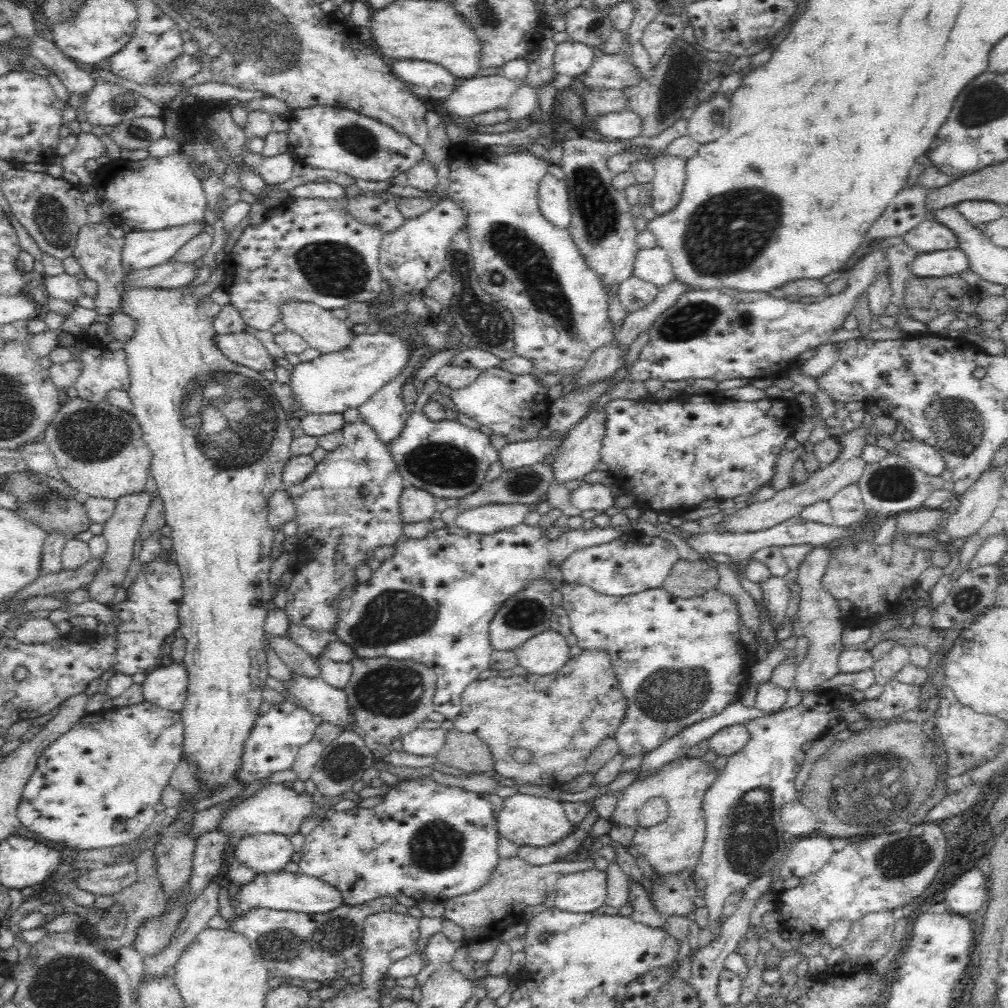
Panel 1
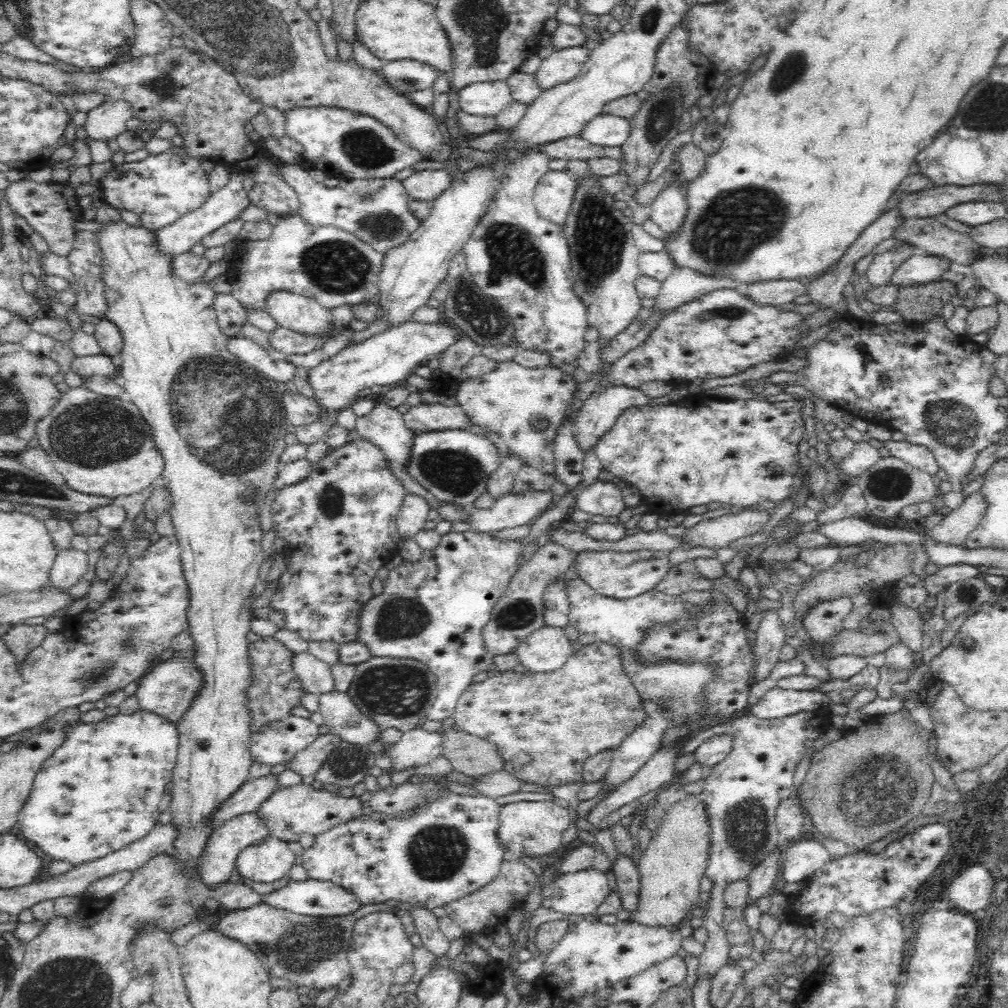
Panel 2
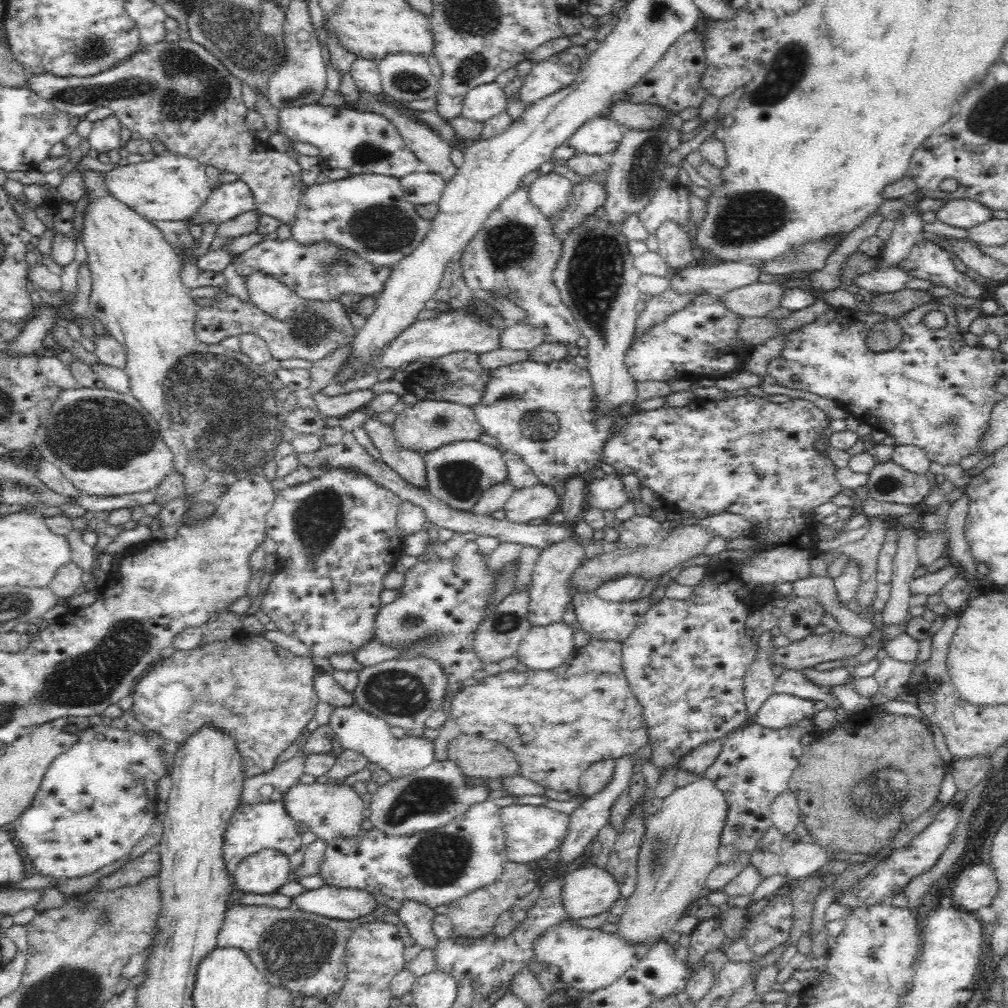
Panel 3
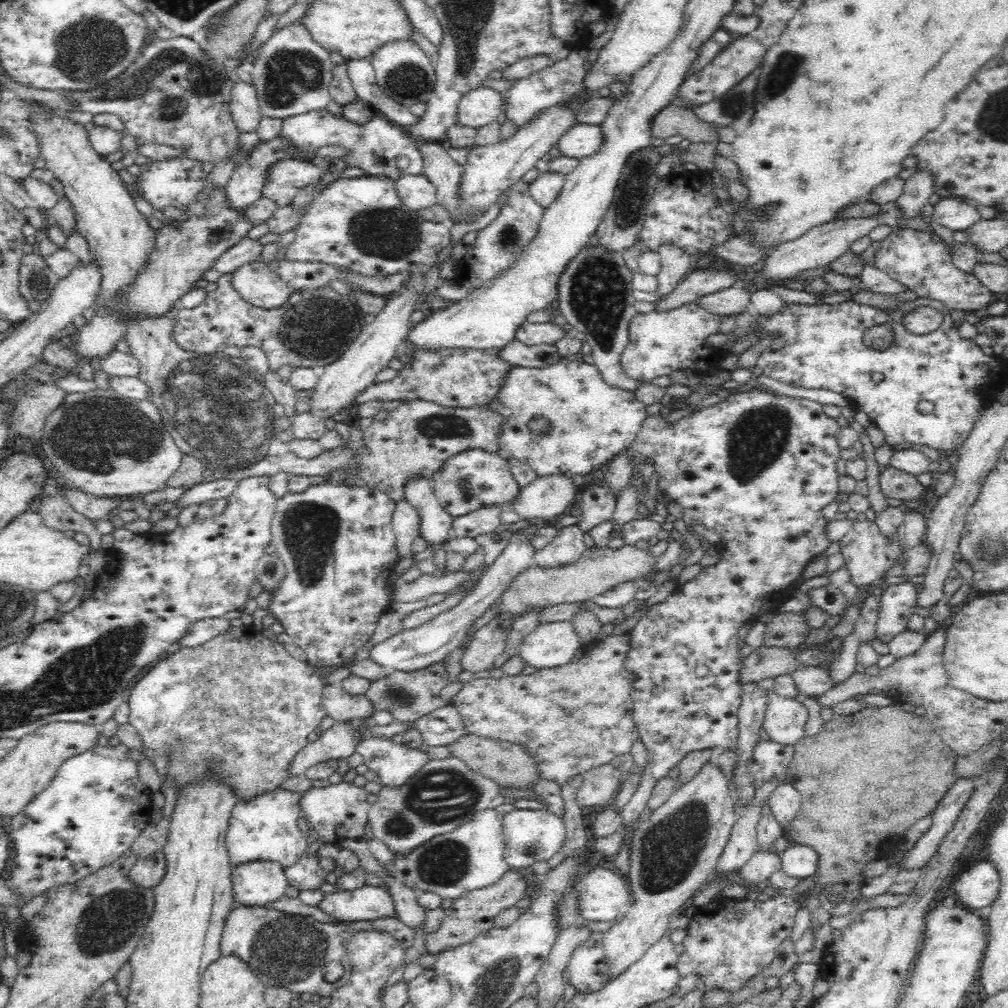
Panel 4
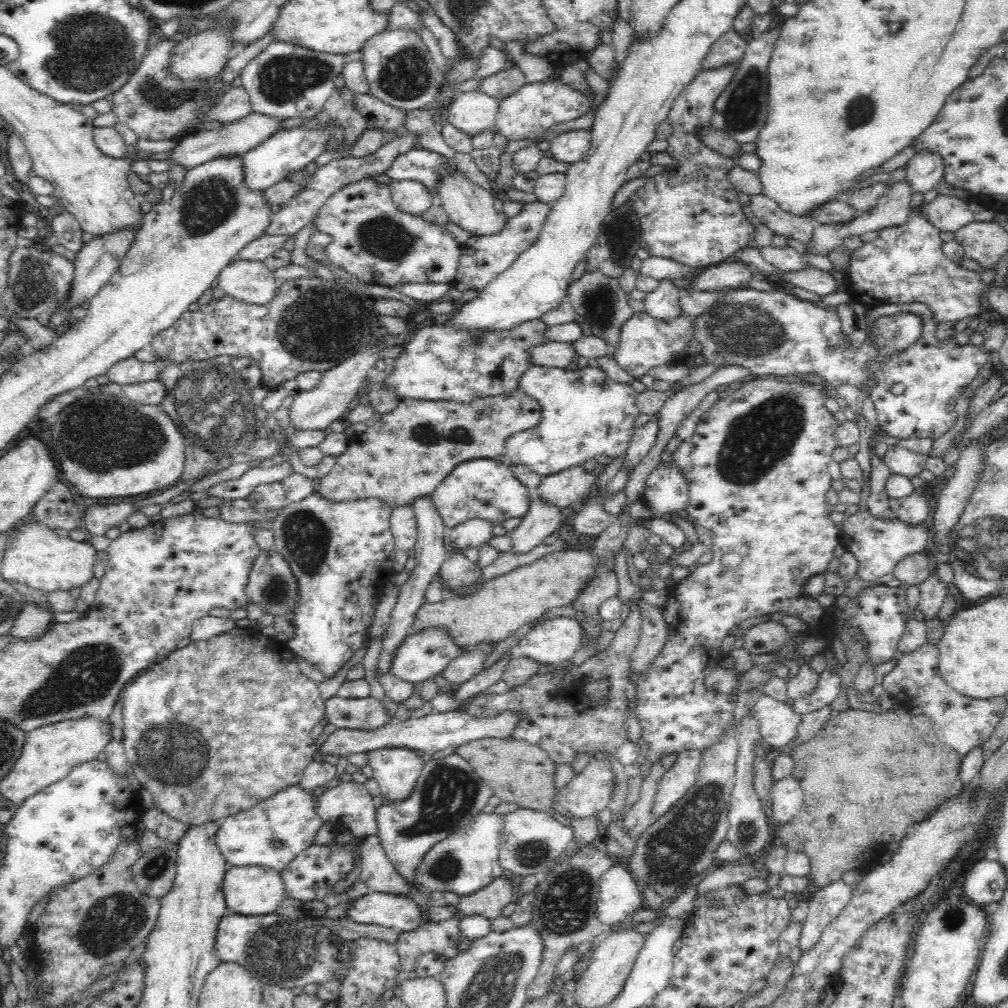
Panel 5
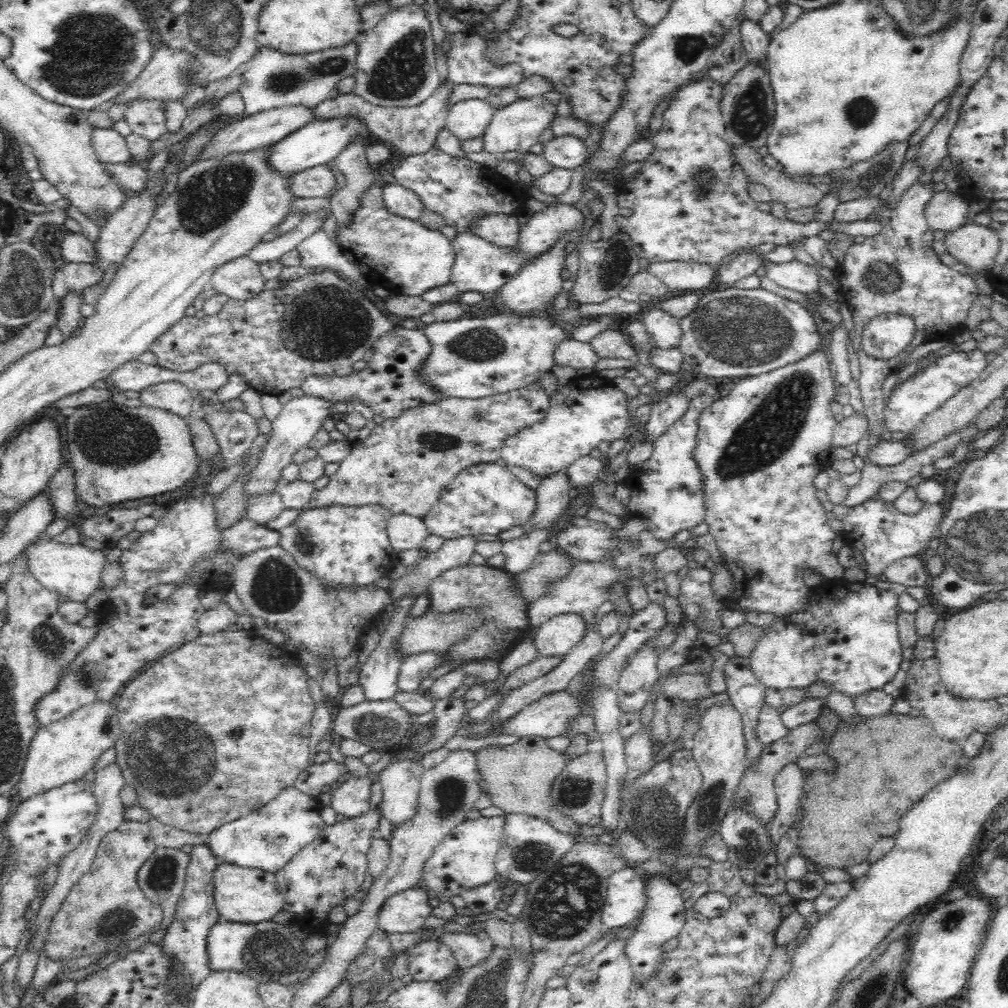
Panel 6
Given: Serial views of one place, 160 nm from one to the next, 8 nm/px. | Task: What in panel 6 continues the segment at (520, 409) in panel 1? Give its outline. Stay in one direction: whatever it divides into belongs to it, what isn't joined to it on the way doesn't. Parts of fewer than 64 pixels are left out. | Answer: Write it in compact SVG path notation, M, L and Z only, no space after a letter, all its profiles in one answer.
M552 371L544 372L538 376L538 383L549 398L550 408L547 415L533 425L519 430L517 434L506 438L501 446L501 458L508 465L521 466L538 476L547 477L560 471L565 471L572 462L581 456L589 455L592 450L603 442L612 443L625 436L629 426L626 404L628 395L614 385L613 379L600 376L593 371L583 371L571 378L567 383L560 384Z

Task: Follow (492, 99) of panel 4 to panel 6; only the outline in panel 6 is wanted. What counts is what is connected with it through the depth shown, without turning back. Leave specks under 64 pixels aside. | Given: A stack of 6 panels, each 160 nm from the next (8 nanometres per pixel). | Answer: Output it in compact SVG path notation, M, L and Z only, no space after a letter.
M479 98L460 100L449 106L445 127L462 141L482 136L495 110L489 102Z

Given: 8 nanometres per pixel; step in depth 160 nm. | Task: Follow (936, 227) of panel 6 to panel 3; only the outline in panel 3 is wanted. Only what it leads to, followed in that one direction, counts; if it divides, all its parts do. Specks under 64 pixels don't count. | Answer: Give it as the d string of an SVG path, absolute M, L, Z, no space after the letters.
M951 199L935 213L937 221L968 230L994 218L993 212L971 199Z

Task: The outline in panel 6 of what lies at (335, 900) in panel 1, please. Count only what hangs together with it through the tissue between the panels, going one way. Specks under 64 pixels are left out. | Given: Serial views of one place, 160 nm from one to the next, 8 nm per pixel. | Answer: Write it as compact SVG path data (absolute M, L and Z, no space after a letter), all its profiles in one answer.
M414 886L408 890L403 890L402 892L392 894L392 896L388 896L388 898L382 902L380 912L378 912L378 929L382 929L385 932L406 933L422 929L426 918L432 915L430 914L432 907L428 905L428 902L426 901L427 898L428 894L418 886Z

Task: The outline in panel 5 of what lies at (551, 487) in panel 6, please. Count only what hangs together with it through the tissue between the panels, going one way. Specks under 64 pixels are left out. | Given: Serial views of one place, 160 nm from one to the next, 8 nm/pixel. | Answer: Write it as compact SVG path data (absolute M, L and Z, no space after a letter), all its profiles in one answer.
M532 498L530 506L521 517L520 524L508 534L512 539L513 554L524 554L543 544L544 538L556 532L563 519L562 512L558 507Z

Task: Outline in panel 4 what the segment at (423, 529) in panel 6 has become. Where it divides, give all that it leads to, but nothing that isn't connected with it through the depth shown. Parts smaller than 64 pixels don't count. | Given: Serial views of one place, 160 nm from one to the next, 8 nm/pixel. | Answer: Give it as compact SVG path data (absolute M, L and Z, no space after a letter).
M405 498L397 502L391 522L399 552L398 562L393 568L393 572L397 575L403 575L410 566L415 564L412 561L413 552L410 546L415 538L421 536L420 521L418 511Z

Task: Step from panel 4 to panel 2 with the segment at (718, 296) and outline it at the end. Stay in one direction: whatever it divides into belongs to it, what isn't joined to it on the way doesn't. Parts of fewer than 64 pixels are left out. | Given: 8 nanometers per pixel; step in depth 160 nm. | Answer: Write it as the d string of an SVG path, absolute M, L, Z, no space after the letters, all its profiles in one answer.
M782 279L754 282L741 286L740 292L750 295L760 305L782 305L796 300L808 292L800 279Z

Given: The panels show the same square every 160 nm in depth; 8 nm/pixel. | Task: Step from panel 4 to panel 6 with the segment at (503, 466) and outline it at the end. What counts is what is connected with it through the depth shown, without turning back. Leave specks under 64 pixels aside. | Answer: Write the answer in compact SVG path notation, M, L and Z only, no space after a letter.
M482 462L462 469L444 488L438 502L422 517L429 534L445 540L466 534L500 534L530 520L536 508L536 491L520 482L506 467Z

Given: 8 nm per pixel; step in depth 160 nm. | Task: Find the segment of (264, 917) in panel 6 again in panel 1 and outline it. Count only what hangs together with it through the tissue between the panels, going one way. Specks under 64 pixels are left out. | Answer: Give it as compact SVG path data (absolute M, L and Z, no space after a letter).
M274 832L248 835L234 848L235 857L257 874L282 871L293 852L289 837Z

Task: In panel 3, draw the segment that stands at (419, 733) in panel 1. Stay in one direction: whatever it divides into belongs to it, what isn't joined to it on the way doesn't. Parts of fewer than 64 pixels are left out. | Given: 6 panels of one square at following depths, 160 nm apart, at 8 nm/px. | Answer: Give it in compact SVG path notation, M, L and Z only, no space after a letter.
M356 704L344 707L334 707L328 723L333 734L340 741L341 748L349 748L363 754L369 762L378 764L380 770L392 775L392 779L403 778L421 770L434 759L434 741L423 736L403 735L400 738L390 733L390 726L382 718L377 718Z

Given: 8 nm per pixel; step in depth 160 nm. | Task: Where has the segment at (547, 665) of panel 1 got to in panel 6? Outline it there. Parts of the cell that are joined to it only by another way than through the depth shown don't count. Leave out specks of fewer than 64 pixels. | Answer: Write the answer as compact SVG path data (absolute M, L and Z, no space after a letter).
M562 613L535 628L534 647L539 657L564 657L581 642L586 633L586 623L576 613Z

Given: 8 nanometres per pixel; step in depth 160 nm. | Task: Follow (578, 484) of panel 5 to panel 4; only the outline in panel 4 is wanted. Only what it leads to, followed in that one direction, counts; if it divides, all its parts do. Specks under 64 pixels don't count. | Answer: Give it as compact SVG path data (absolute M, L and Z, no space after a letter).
M564 475L537 476L528 486L518 490L509 508L521 519L547 520L576 505L579 491L572 479Z

